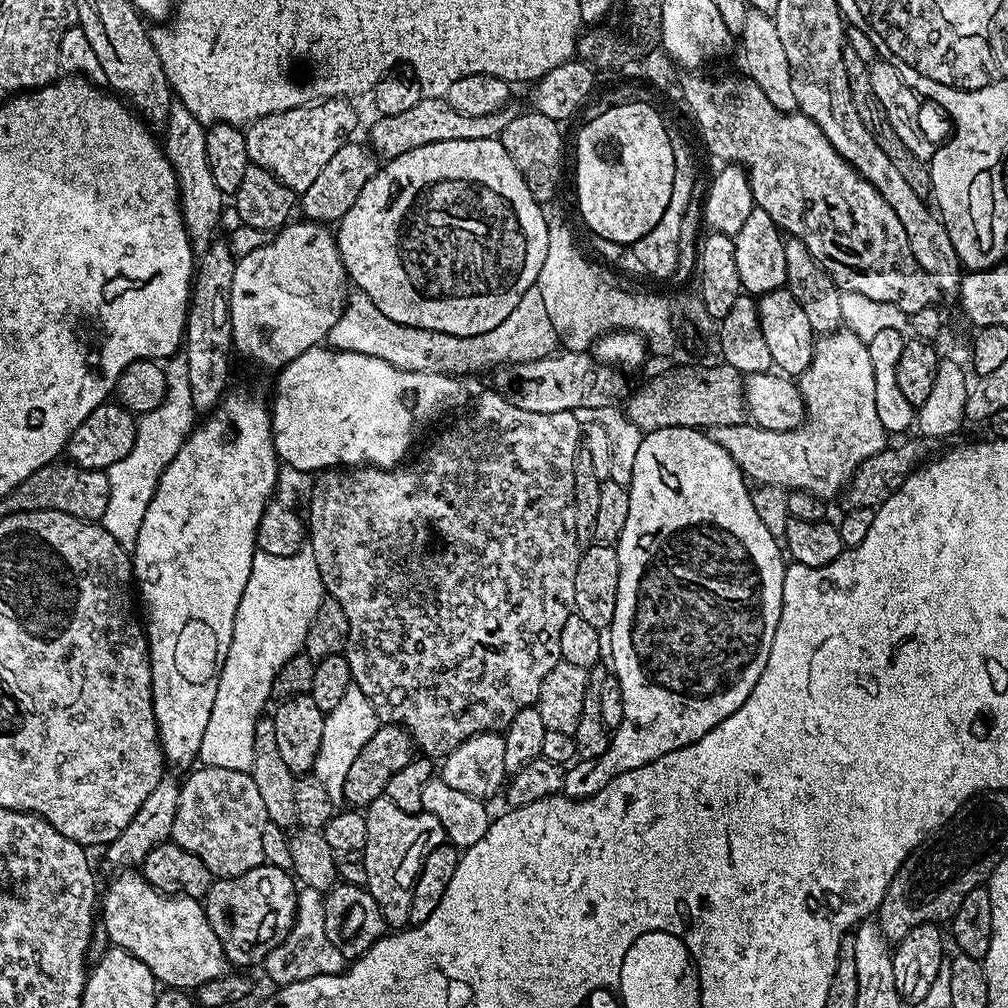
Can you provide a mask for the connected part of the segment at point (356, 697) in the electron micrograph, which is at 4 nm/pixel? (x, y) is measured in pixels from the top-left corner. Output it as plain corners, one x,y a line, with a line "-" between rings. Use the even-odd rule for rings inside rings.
355,686
348,688
345,696
338,701
338,706
334,706
334,710
330,710
325,715
322,726
322,746
318,746
314,774
318,782
326,786
326,794
330,794
334,802
343,801
346,774
350,770
350,765
353,764
354,758
358,758
358,750
362,750
366,742
370,742
377,727
376,711
370,698
366,698
366,694
362,694
362,690
358,690

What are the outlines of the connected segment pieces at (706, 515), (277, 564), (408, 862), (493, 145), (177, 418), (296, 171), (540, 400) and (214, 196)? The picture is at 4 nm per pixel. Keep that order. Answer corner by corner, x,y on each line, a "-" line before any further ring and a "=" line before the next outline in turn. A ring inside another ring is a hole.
663,428
645,435
642,446
638,446
638,455
634,457
634,474
632,483
627,485
630,498
630,515
626,518
626,526
622,526
622,534
614,547
618,554
618,602
614,602
614,618
612,627
607,629
606,644
612,647
611,671
621,687
622,718
621,724
614,729
608,741
606,754
593,760
577,759
564,773
563,795
571,800
585,800
602,791
618,774
634,770
638,766
646,766
662,754
670,754
679,748
689,748
698,738
710,734
718,722
730,718
746,698
750,698
750,690
754,690
754,682
762,674
766,666
766,658
770,658
770,646
774,642
774,630
778,630
780,611
782,610
782,582
786,567
786,556
778,543
777,537
766,530
762,518
758,518
758,510
754,510
754,502
749,481
744,471
712,440
707,431
699,428
=
257,551
252,560
250,582
246,582
246,590
238,602
238,614
232,619
230,650
218,678
218,694
214,694
214,710
210,710
208,733
202,737
198,757
201,765
251,773
254,762
254,730
256,723
265,715
264,707
272,700
271,684
282,670
283,664
302,652
306,630
310,630
310,622
325,595
324,583
311,555
271,556
=
382,795
370,806
370,875
366,885
368,893
378,902
385,925
392,930
400,930
410,918
410,898
416,875
430,850
445,843
442,822
434,818
432,812
407,812
398,810
394,802
=
499,139
430,142
430,146
418,146
418,150
406,150
406,154
385,159
377,167
374,178
370,178
370,182
362,186
362,194
358,194
354,206
350,206
350,210
346,210
344,217
338,221
334,232
336,249
340,252
349,281
368,295
370,302
374,302
374,306
378,306
378,310
382,310
386,318
394,318
394,322
402,322
406,326
434,330
451,336
486,334
509,317
526,290
536,286
542,262
546,262
548,245
549,217
544,216
540,208
543,208
541,201
536,200
534,194
530,194
530,186
526,186
518,166
514,166
510,154
506,154
=
177,354
164,364
166,374
166,398
164,404
154,410
143,413
136,421
136,437
134,446
130,446
130,454
126,458
118,458
114,466
106,471
110,498
106,502
106,514
102,521
104,528
129,554
136,548
138,530
142,526
142,518
146,518
146,506
150,506
150,498
154,498
158,482
170,466
174,454
182,446
194,427
198,413
194,406
194,398
190,398
190,370
183,354
=
329,98
252,121
244,132
249,161
274,174
291,192
304,192
326,162
334,158
343,144
349,143
356,112
348,104
351,103
344,98
=
560,350
551,356
538,358
537,361
506,363
497,367
494,374
495,391
505,396
514,406
522,410
534,410
538,414
579,413
580,408
611,408
619,405
630,392
628,380
624,377
627,375
621,369
611,364
601,364
595,355
588,352
=
174,102
170,106
168,123
166,125
168,137
163,137
162,147
168,153
168,160
176,175
180,187
180,213
184,219
184,228
192,243
193,253
207,252
212,241
217,239
216,227
220,224
220,215
224,212
225,193
218,190
214,183
214,174
210,174
210,162
206,150
206,128
186,110
186,106

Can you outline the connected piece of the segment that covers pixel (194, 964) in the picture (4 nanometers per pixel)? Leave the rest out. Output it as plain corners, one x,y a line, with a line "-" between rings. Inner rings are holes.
124,870
120,877
102,892
102,931
109,945
134,954
152,972
161,985
195,990
202,982
224,975
229,967
222,942
210,926
203,903
189,896
168,896
144,881
136,870

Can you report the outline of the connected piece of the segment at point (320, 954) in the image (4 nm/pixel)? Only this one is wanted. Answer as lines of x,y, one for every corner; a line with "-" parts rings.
301,887
296,893
296,917
286,934
286,938
266,954
262,969
273,980
273,985
283,986
302,982
306,978
319,976
336,976
344,971
346,961
338,949
334,947
326,934
326,910
324,909
324,893
313,888

